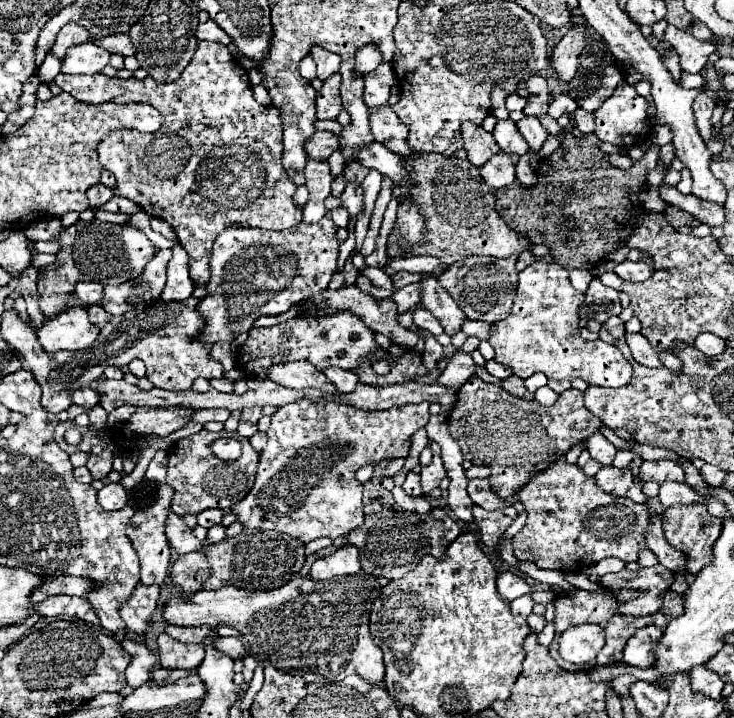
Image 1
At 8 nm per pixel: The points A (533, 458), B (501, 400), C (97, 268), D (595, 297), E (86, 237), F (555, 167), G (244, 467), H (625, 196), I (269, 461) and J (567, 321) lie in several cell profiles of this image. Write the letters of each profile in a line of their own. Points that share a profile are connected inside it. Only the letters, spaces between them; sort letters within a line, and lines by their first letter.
A B
C E
D
F H
G
I
J

